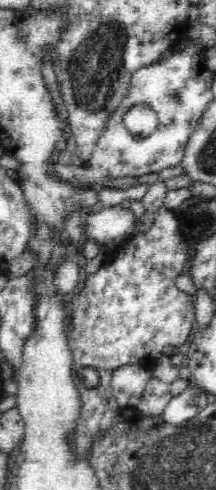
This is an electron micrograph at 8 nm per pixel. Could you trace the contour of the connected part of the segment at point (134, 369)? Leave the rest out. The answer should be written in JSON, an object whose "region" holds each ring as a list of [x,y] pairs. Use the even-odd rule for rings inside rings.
{"region":[[[137,363],[122,365],[113,371],[110,386],[117,405],[123,409],[136,406],[151,375],[151,371]]]}

